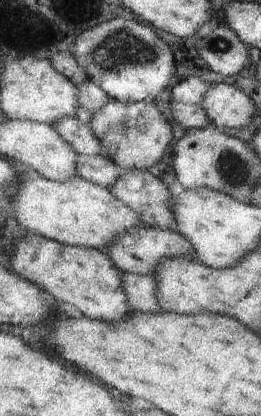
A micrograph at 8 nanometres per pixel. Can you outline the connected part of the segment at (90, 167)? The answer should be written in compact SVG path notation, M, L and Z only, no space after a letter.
M78 154L76 169L78 176L108 189L111 189L117 179L128 171L102 154L97 156Z

